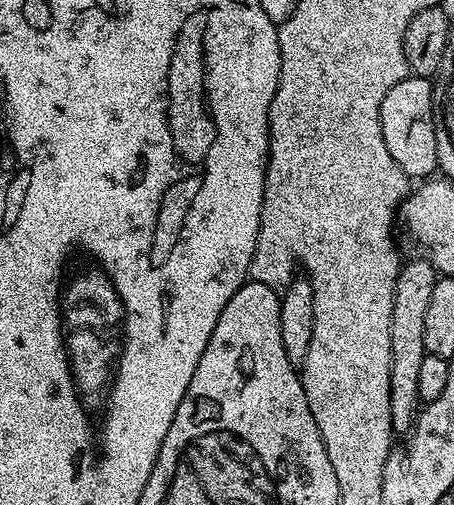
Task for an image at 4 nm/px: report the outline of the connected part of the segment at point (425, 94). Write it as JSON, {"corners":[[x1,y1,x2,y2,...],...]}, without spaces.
{"corners":[[409,74,407,79,398,81,398,85,394,85,390,93,386,93,386,97,382,97,380,114,382,138,386,140,386,149,390,149,390,157,398,161,398,169,402,169,402,173,406,173,412,181,427,180,435,176,438,171,438,145,434,141,434,117,432,116,432,85,431,78]]}

